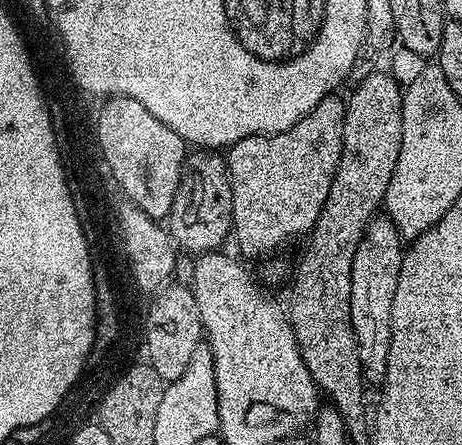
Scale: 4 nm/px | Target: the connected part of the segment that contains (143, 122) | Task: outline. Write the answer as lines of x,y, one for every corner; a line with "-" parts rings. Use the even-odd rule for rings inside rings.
111,97
104,100
96,123
99,145
107,149
107,158
115,165
115,174
123,181
123,189
130,194
134,208
145,211
145,215
156,219
171,216
173,199
179,190
179,176
183,163
187,160
187,142
165,127
161,119
156,119
137,99

